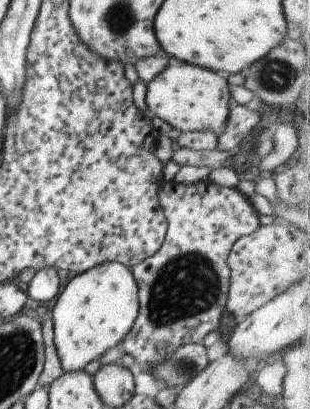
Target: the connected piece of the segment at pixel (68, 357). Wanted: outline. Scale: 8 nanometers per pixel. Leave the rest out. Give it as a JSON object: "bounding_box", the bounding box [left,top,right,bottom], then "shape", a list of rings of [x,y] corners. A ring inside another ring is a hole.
{"bounding_box":[52,262,139,371],"shape":[[[104,262],[76,275],[52,305],[54,343],[62,369],[82,371],[112,347],[120,347],[139,311],[137,283],[132,269],[120,262]]]}

